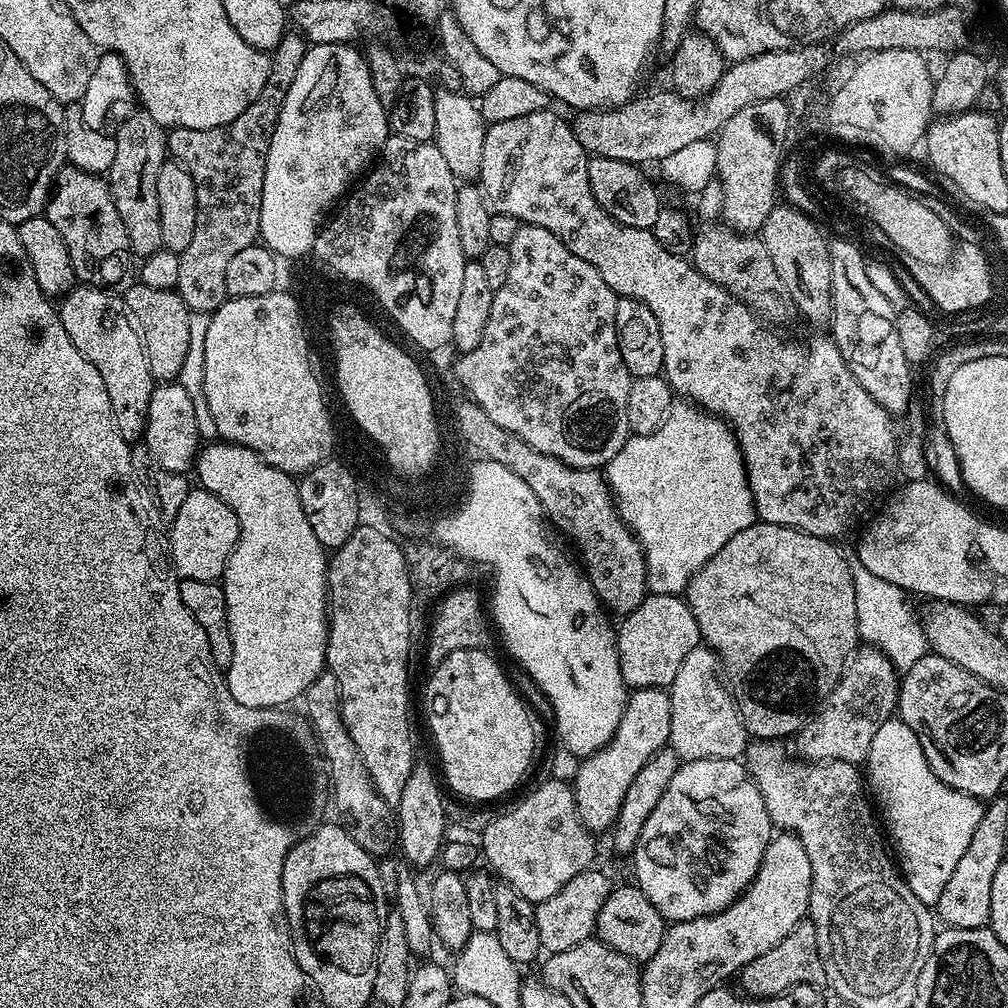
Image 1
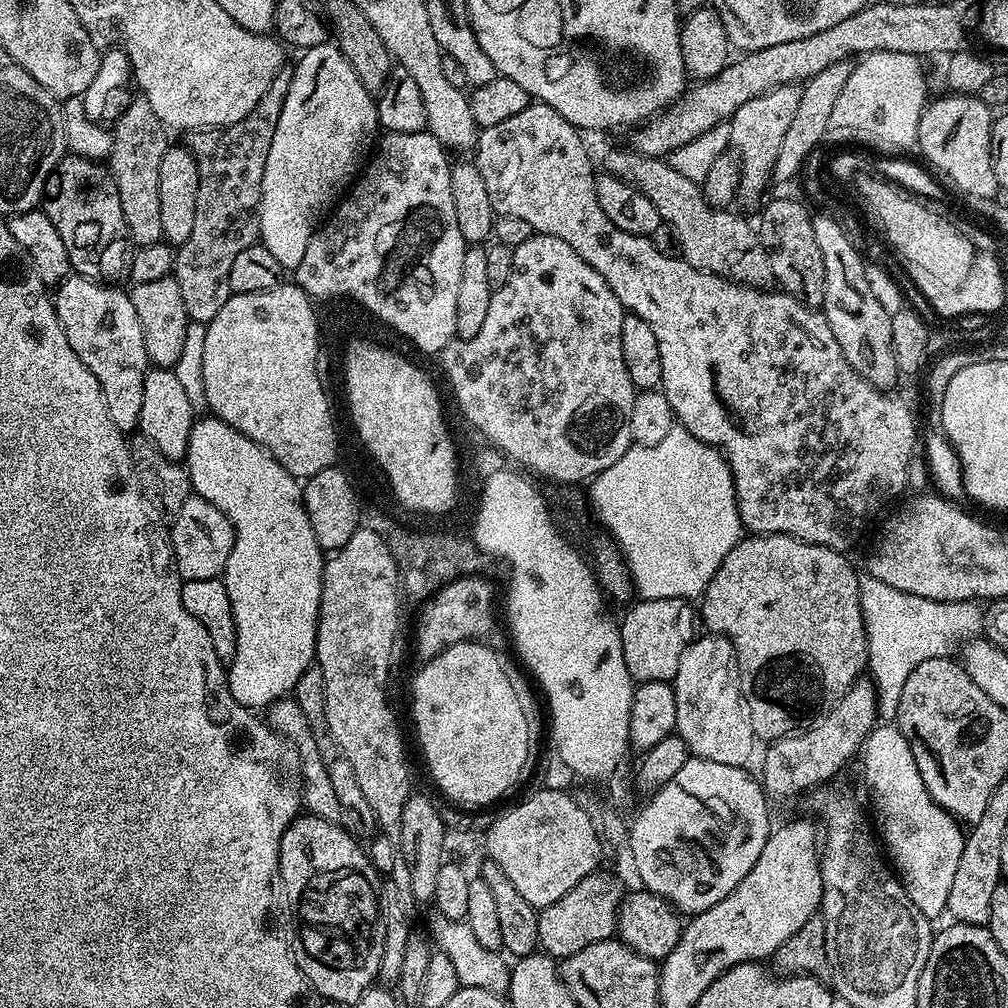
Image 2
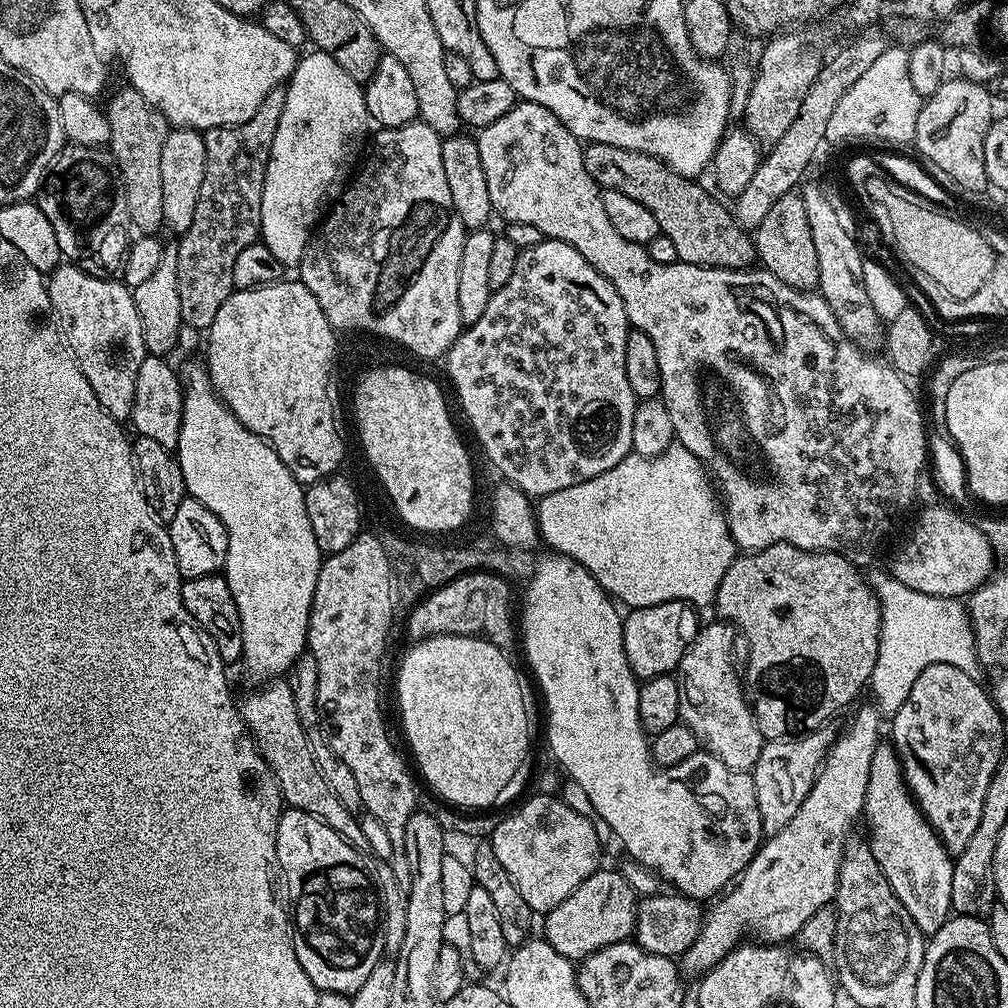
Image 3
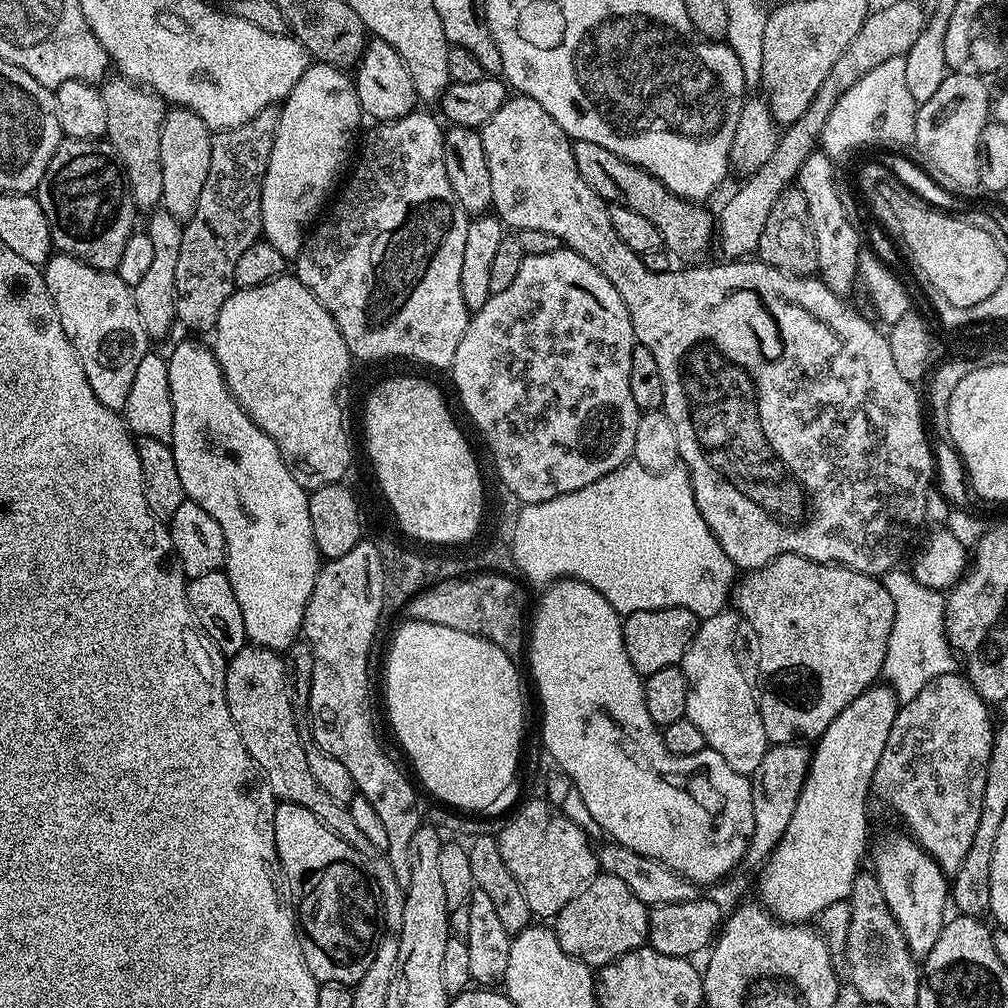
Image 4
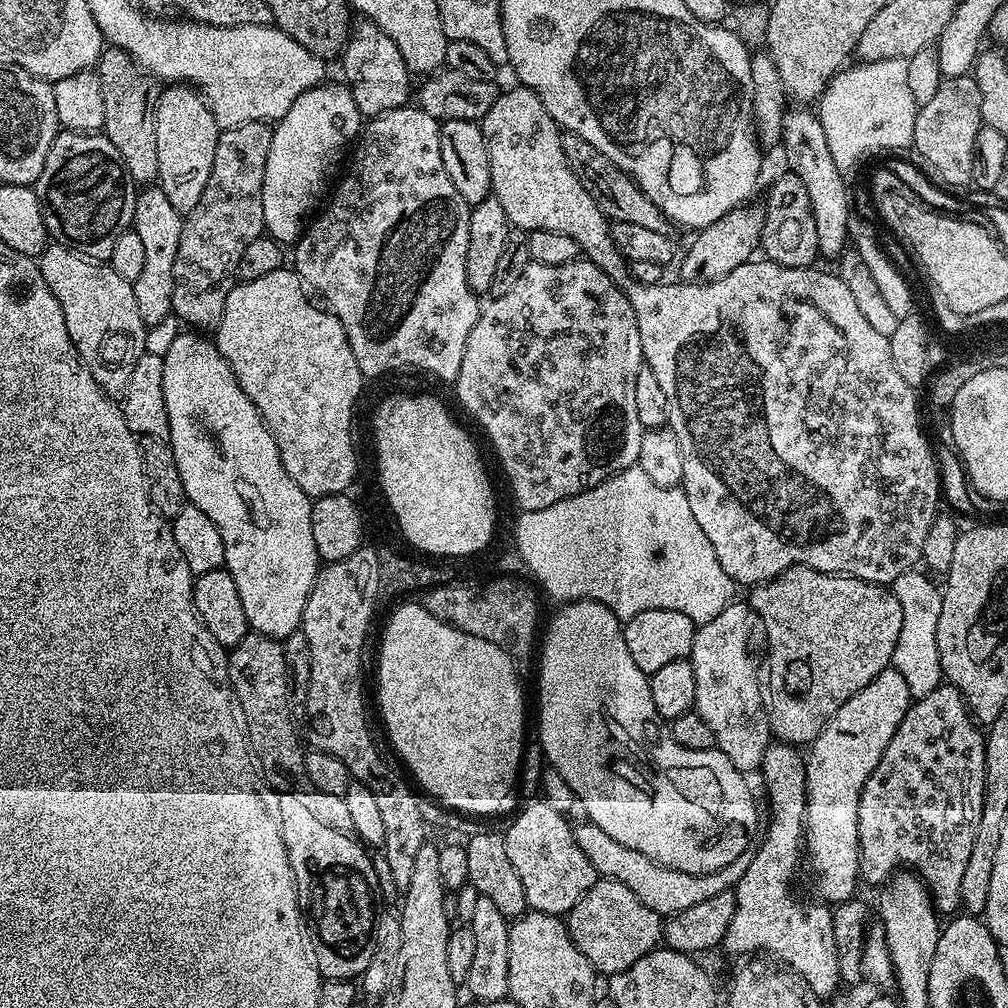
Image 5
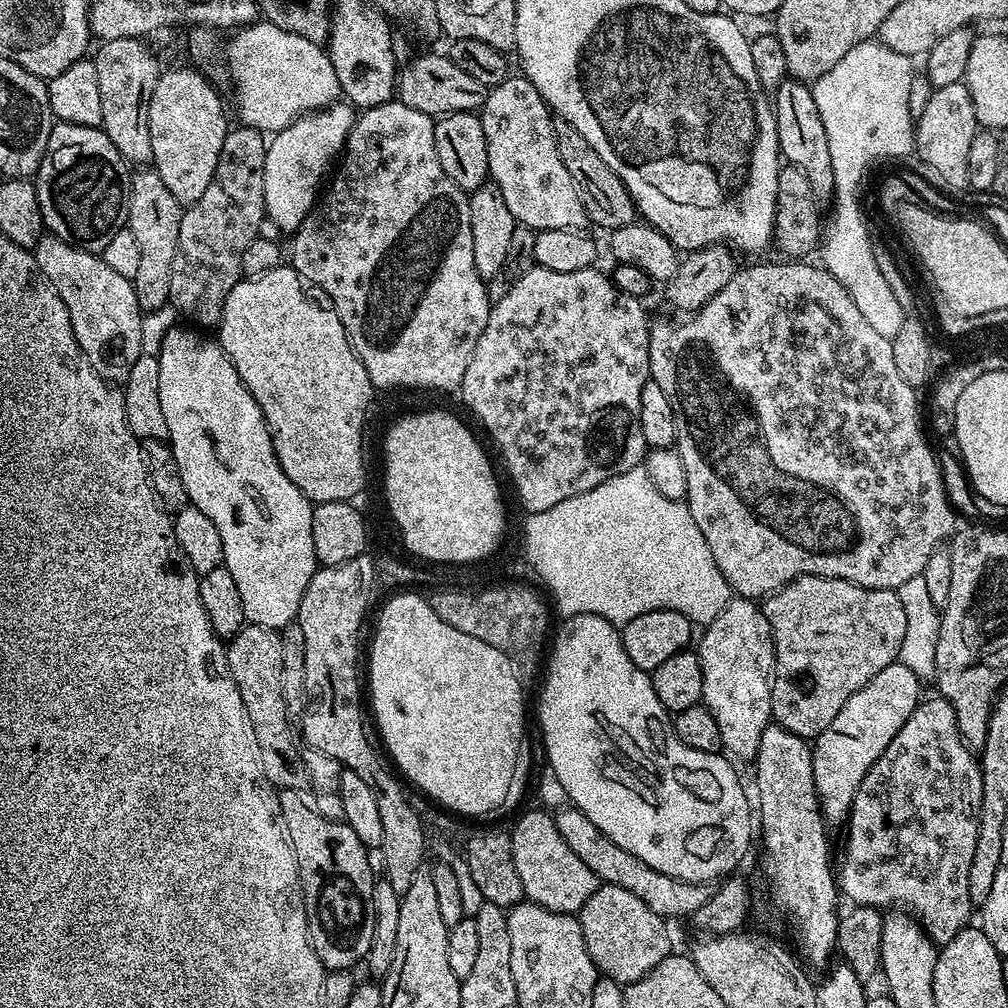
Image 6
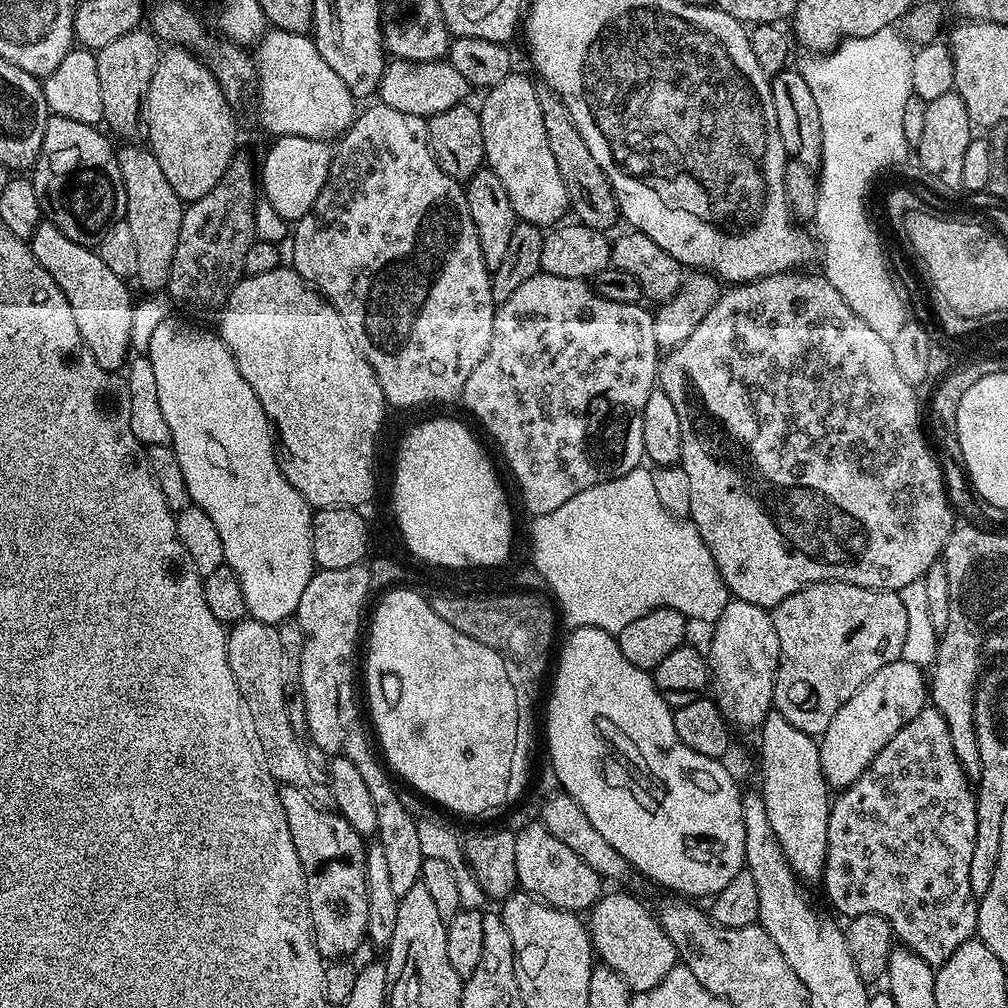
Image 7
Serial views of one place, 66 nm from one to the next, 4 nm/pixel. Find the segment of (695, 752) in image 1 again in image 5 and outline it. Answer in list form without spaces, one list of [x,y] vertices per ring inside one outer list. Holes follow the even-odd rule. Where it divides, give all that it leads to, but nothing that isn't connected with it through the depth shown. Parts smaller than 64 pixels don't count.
[[[729,602],[714,614],[714,618],[699,621],[696,633],[690,642],[690,650],[686,657],[686,667],[691,676],[690,715],[702,724],[708,734],[708,743],[741,778],[751,777],[751,772],[759,773],[770,745],[768,727],[764,717],[764,705],[758,695],[758,688],[752,685],[748,677],[748,668],[744,665],[744,656],[740,653],[740,635],[744,632],[746,613],[739,603]]]

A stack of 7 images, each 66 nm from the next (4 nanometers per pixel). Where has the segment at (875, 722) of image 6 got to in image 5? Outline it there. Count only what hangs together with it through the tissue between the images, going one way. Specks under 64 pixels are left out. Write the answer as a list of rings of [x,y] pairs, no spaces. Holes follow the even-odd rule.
[[[881,674],[874,677],[858,694],[854,694],[850,702],[843,704],[812,739],[806,752],[800,847],[794,884],[795,891],[804,902],[817,902],[832,908],[838,902],[853,899],[857,895],[855,892],[862,887],[862,851],[858,834],[858,808],[862,790],[866,782],[870,782],[870,774],[874,774],[874,766],[878,766],[882,750],[886,750],[886,742],[890,742],[900,720],[906,718],[906,710],[912,705],[913,699],[910,686],[906,686],[906,678]]]

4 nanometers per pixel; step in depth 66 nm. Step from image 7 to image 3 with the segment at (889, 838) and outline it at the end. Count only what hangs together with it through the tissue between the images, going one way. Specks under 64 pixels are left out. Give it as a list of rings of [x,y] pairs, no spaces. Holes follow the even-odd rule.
[[[926,666],[906,702],[902,702],[894,725],[895,752],[908,791],[952,854],[966,850],[966,842],[970,842],[978,818],[982,818],[986,786],[990,786],[990,778],[994,778],[994,770],[1006,754],[1005,717],[976,678],[973,673],[958,670],[958,666]]]

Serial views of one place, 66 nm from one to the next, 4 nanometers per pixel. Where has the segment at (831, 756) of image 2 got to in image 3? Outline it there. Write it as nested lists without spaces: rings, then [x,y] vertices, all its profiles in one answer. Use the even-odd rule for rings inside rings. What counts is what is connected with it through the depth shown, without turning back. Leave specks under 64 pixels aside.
[[[836,720],[832,727],[824,726],[811,729],[801,736],[785,737],[782,740],[765,741],[757,751],[752,764],[752,777],[755,782],[759,808],[761,808],[764,835],[776,834],[790,822],[801,809],[825,757],[833,743],[839,742],[848,728],[848,720]]]

